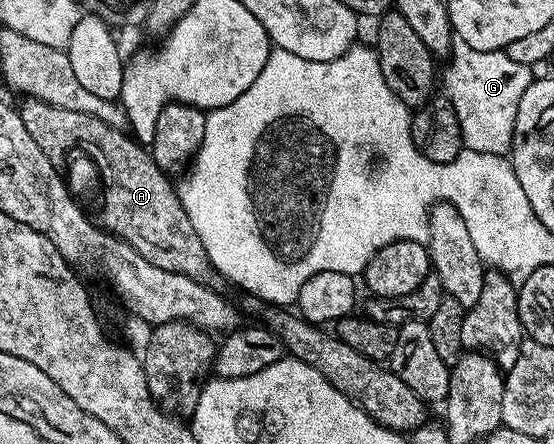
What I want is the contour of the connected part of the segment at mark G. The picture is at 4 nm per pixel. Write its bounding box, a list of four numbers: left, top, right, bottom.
[440,40,532,157]

